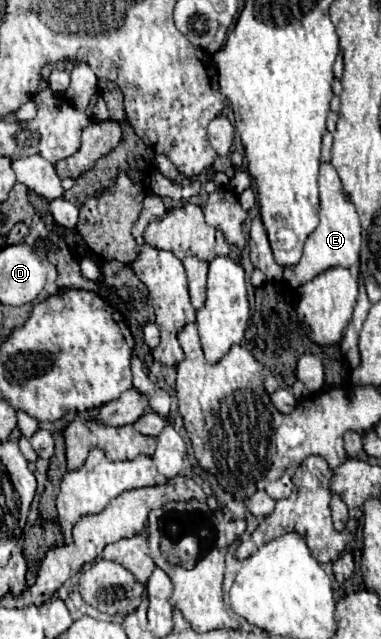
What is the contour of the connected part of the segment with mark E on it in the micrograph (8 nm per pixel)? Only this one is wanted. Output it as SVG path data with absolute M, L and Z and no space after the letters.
M322 162L320 164L318 188L320 188L320 224L316 226L316 230L306 240L302 260L296 266L292 266L292 268L284 268L284 278L294 288L306 284L308 280L312 280L314 276L318 276L320 272L324 272L328 268L334 268L334 266L350 268L350 266L358 264L358 254L360 254L360 220L358 220L356 208L344 196L342 186L340 186L340 178L338 178L338 174L336 174L336 170L332 168L330 162Z

